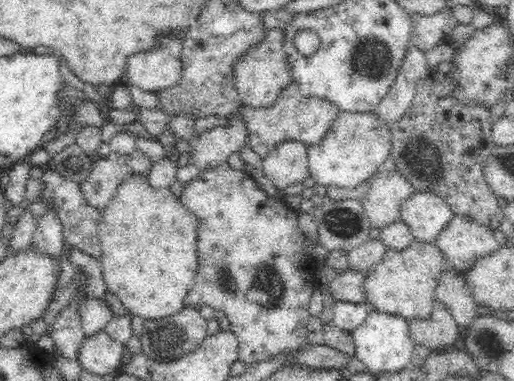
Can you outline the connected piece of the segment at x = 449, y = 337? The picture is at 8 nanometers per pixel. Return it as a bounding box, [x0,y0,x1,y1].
[409,299,462,349]

